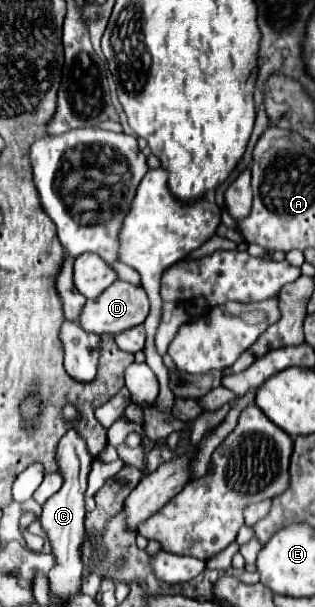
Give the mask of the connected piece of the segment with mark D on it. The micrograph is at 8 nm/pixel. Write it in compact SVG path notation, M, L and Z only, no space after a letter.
M116 280L96 300L86 302L84 312L80 316L80 326L86 332L94 332L94 334L118 334L118 332L124 332L128 328L142 324L148 316L148 310L150 310L150 304L148 304L148 296L142 286Z

